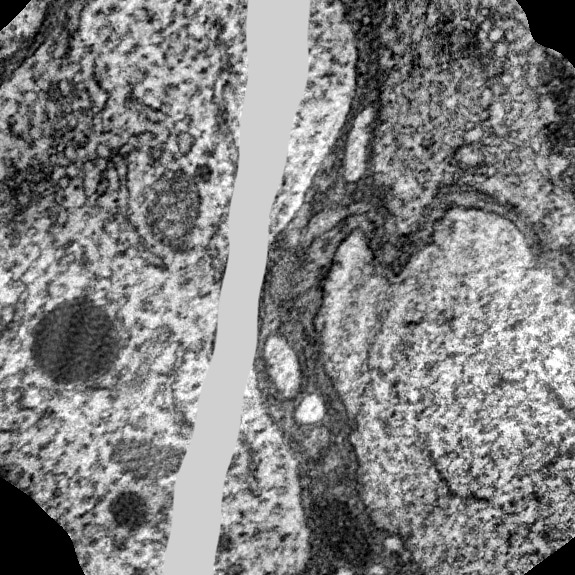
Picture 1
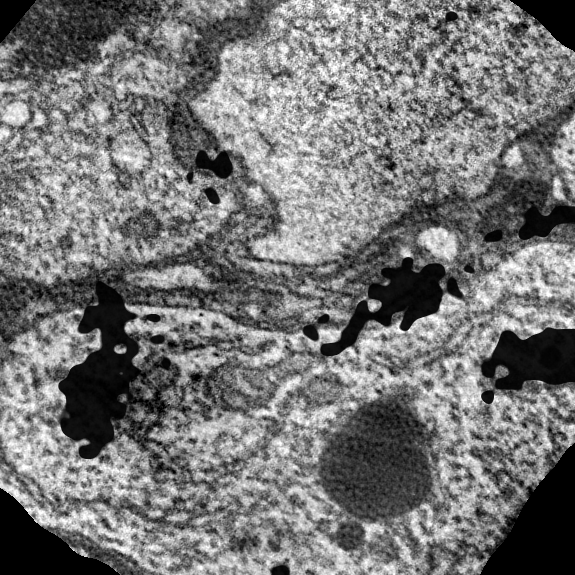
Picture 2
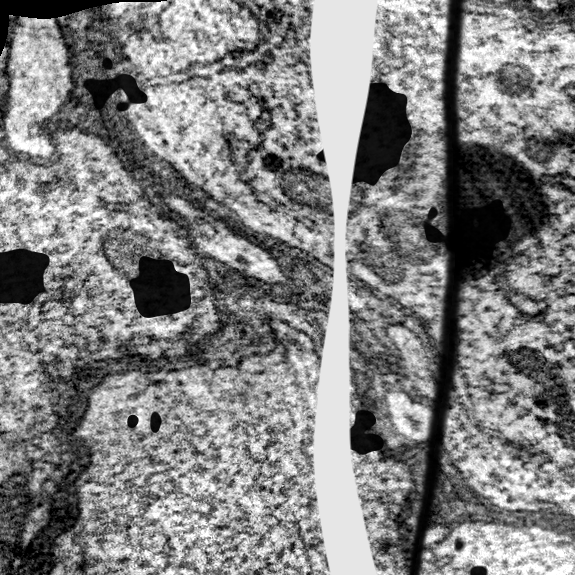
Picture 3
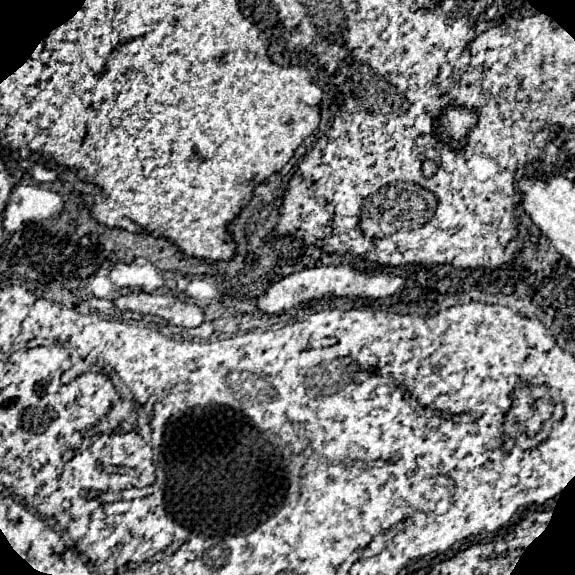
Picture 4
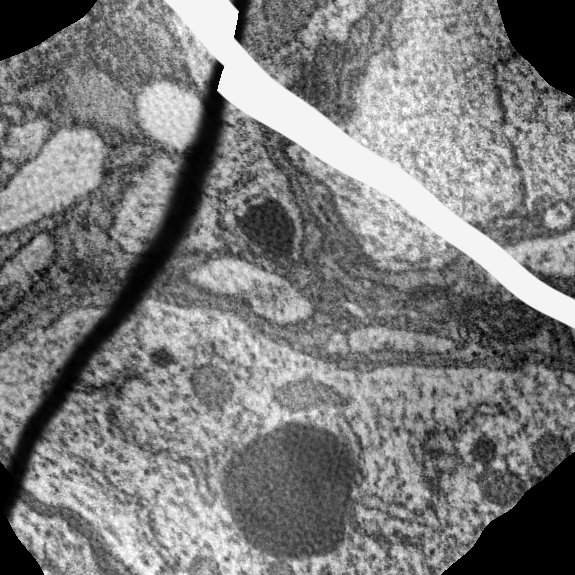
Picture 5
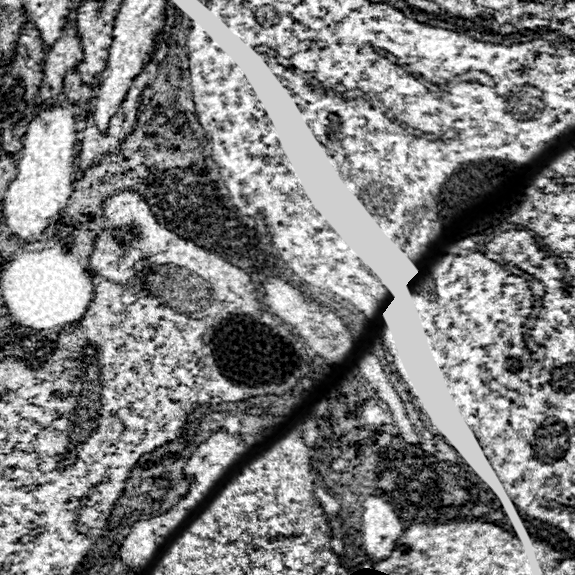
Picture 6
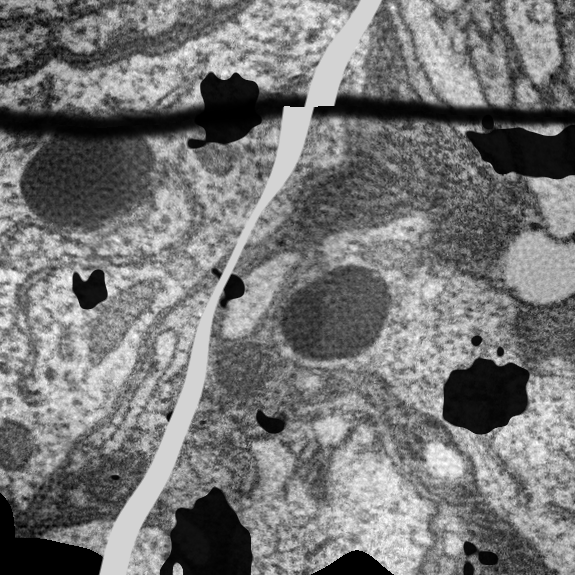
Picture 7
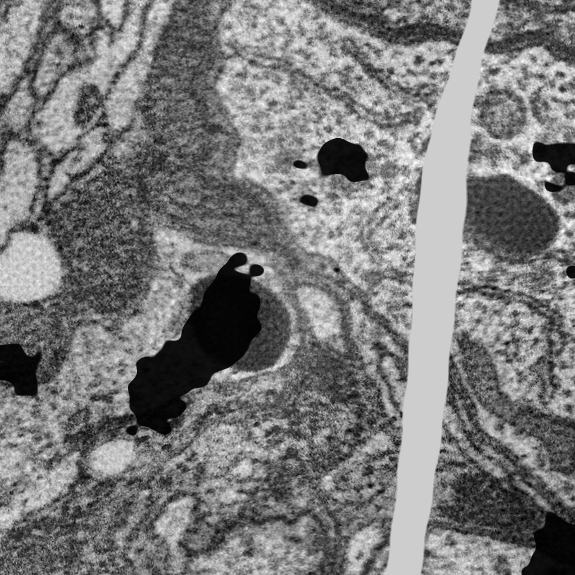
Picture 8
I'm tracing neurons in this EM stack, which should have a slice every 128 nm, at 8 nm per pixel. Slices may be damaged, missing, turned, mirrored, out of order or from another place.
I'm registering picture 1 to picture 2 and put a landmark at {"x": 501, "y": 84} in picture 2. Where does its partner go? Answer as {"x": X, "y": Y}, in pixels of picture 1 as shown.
{"x": 463, "y": 538}

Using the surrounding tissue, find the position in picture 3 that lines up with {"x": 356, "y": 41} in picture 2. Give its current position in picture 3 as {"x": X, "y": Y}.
{"x": 172, "y": 522}

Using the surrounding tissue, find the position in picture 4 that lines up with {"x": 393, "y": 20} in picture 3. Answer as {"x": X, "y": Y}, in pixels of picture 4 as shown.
{"x": 441, "y": 514}

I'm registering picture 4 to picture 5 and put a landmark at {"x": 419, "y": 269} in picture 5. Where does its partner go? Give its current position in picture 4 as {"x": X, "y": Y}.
{"x": 144, "y": 233}

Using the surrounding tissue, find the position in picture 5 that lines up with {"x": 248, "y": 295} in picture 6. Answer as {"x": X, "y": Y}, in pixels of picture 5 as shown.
{"x": 217, "y": 256}

